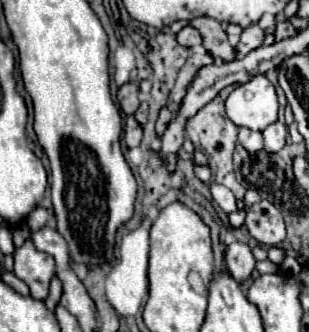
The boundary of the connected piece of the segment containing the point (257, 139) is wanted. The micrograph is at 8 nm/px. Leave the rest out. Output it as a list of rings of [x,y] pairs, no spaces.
[[[240,127],[240,135],[238,135],[238,143],[248,149],[248,153],[258,153],[264,149],[264,143],[262,143],[262,133],[258,131],[250,131],[246,127]]]

